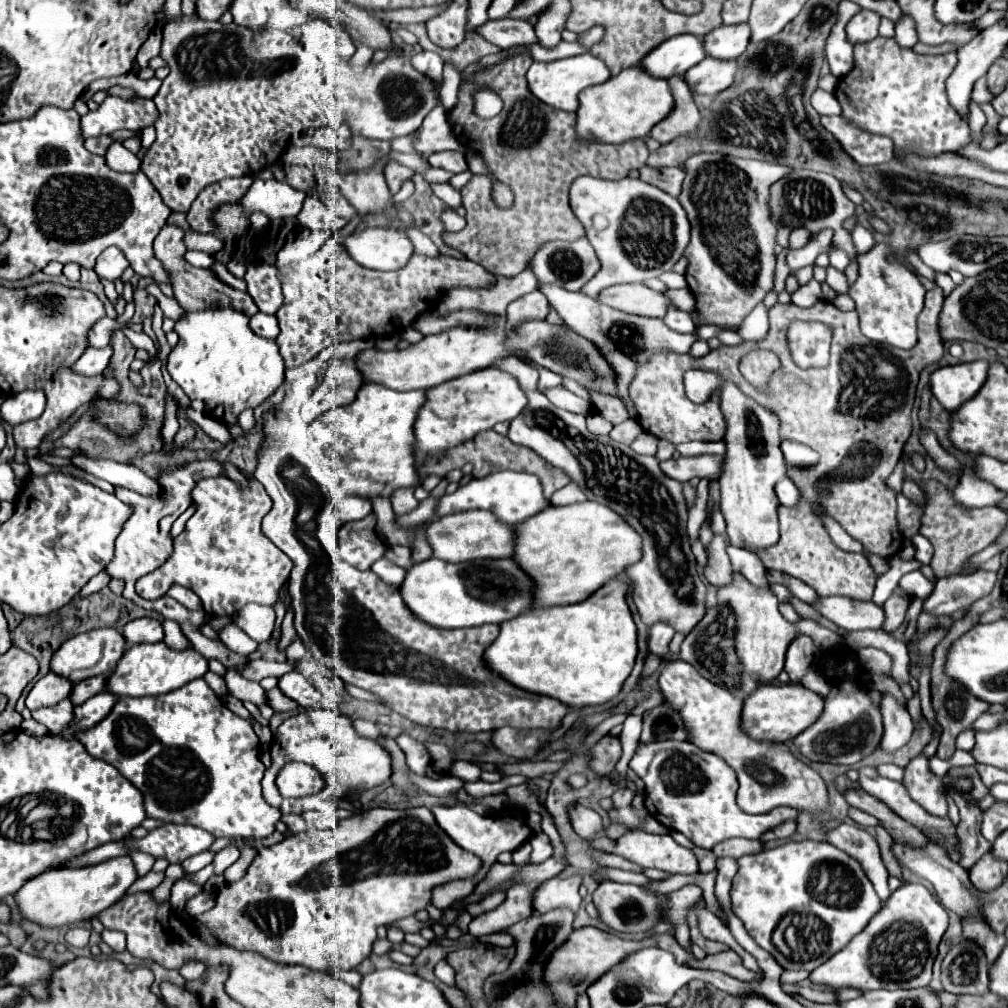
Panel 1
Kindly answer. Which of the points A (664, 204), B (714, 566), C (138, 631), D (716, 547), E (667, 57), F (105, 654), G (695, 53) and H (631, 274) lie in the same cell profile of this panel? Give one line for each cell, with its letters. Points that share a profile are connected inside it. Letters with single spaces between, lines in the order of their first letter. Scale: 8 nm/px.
A H
B D
C
E G
F

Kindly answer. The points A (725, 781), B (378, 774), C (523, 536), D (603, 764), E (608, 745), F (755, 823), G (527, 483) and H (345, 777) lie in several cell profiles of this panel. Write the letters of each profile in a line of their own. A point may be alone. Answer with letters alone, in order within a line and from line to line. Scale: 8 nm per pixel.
A F
B H
C
D E
G

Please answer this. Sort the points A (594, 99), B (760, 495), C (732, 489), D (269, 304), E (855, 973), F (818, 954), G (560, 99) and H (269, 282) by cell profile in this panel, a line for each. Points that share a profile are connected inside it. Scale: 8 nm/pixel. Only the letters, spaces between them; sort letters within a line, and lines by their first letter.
A
B C
D H
E
F
G

